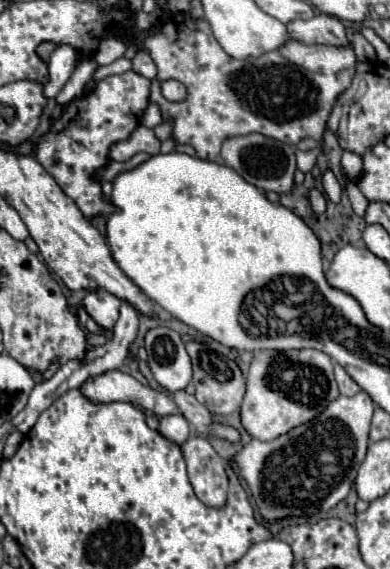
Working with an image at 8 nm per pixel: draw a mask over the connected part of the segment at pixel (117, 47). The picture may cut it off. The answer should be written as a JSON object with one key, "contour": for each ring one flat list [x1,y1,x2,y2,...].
{"contour":[[109,37,109,39,103,39,99,43,99,49,95,53,95,61,99,65,109,65,113,63,115,59,123,57,127,51,127,41,123,41,123,37]]}

